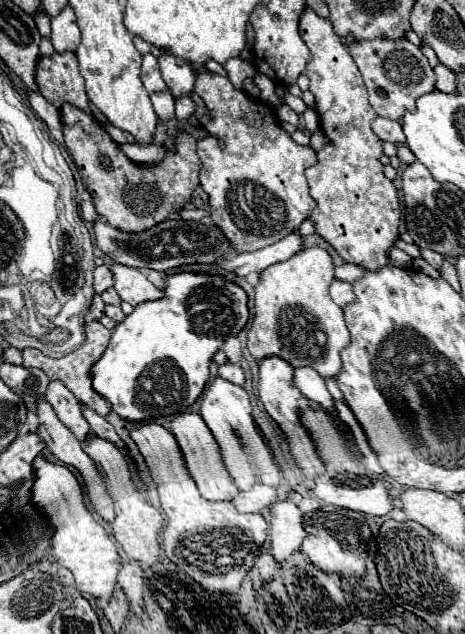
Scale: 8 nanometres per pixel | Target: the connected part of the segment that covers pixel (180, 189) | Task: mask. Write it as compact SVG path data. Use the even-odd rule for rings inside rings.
M64 103L60 107L62 133L66 147L90 191L96 211L116 229L122 231L144 231L160 221L170 219L172 213L180 211L192 197L200 183L200 159L196 155L196 139L188 131L178 131L174 149L166 151L166 157L154 167L140 167L124 155L110 133L98 125L94 115L80 111L78 107Z

